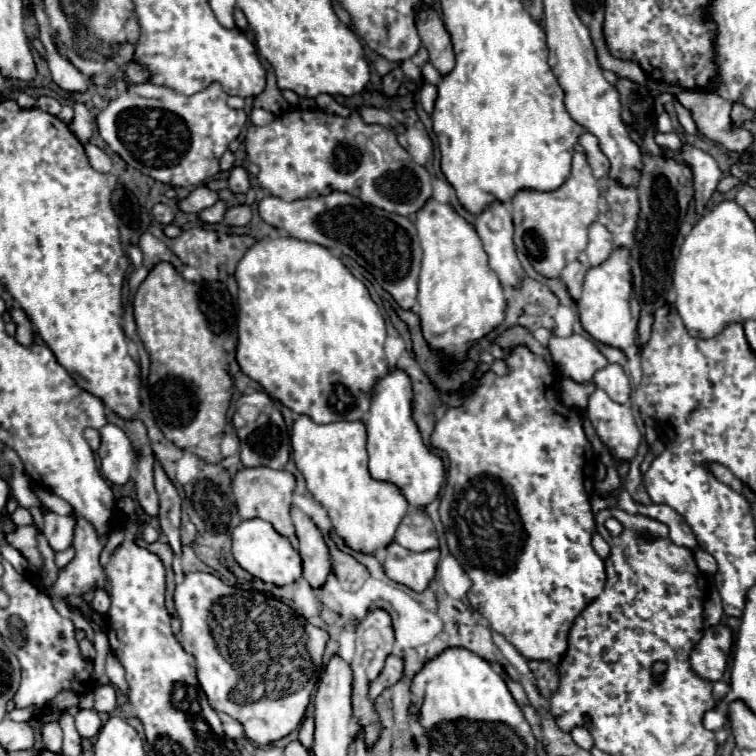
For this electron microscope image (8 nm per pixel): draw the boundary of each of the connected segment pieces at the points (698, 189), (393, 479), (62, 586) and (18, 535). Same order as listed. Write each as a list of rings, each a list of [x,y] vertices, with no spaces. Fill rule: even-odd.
[[[683,144],[679,152],[669,152],[669,156],[675,158],[677,162],[683,160],[691,166],[695,184],[695,212],[699,216],[707,214],[707,202],[721,180],[721,170],[717,162],[706,152],[687,144]]]
[[[401,370],[389,372],[375,386],[367,424],[369,474],[375,480],[395,484],[409,506],[427,506],[437,498],[445,482],[445,468],[441,458],[435,456],[421,440],[421,434],[411,418],[411,396],[411,380]]]
[[[75,514],[75,538],[73,560],[59,570],[57,582],[51,586],[51,592],[59,598],[77,594],[83,596],[93,588],[103,588],[109,592],[109,580],[105,576],[103,566],[99,564],[99,554],[105,546],[105,536],[97,534],[95,526],[85,518]]]
[[[33,518],[31,526],[17,526],[15,530],[5,534],[5,540],[9,542],[9,546],[13,546],[15,550],[19,550],[27,562],[31,572],[39,572],[41,570],[41,554],[37,548],[37,534],[43,528],[43,518]]]

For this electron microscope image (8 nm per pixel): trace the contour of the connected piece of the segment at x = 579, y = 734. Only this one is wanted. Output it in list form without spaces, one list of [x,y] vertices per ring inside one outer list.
[[[575,728],[570,735],[573,736],[573,740],[575,740],[581,748],[585,748],[585,750],[591,750],[591,748],[593,748],[593,738],[591,738],[591,734],[589,734],[587,728]]]

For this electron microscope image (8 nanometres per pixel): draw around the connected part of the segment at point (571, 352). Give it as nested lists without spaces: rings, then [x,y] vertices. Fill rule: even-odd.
[[[579,334],[569,338],[553,336],[547,348],[557,368],[579,384],[591,382],[595,372],[607,366],[607,358],[597,350],[597,346]]]

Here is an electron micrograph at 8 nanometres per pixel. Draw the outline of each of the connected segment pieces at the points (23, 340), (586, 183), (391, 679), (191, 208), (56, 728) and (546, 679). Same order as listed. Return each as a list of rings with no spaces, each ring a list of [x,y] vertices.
[[[13,308],[11,310],[11,318],[17,326],[17,332],[15,332],[15,340],[21,344],[21,346],[29,346],[33,342],[33,330],[31,330],[31,322],[27,318],[27,314],[21,310],[21,308]]]
[[[583,152],[573,154],[573,168],[567,182],[553,192],[521,190],[511,200],[515,224],[515,246],[523,252],[535,272],[545,278],[561,278],[567,262],[577,260],[587,246],[587,228],[599,218],[599,184],[591,174]]]
[[[389,656],[385,662],[383,672],[379,674],[379,678],[369,686],[369,696],[375,700],[385,688],[393,686],[395,682],[399,682],[399,678],[403,678],[403,658],[399,656]]]
[[[197,186],[185,200],[181,200],[181,210],[183,212],[193,212],[193,214],[199,214],[203,208],[209,208],[213,206],[215,202],[219,200],[217,192],[209,190],[207,186]]]
[[[57,722],[43,724],[43,744],[45,744],[47,750],[59,752],[61,750],[61,740],[63,740],[63,732],[61,732],[61,726]]]
[[[529,660],[529,668],[537,680],[537,690],[541,696],[549,698],[559,688],[559,670],[555,664],[545,660]]]

